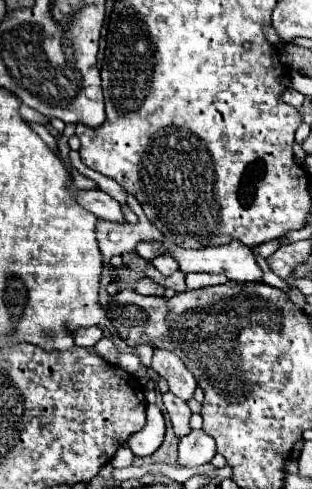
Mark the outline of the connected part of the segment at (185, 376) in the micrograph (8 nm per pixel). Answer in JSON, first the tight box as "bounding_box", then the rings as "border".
{"bounding_box":[151,350,197,400],"border":[[[155,350],[153,354],[153,362],[151,368],[167,380],[169,390],[179,396],[181,400],[189,400],[193,398],[193,392],[197,388],[195,378],[191,376],[191,372],[183,366],[183,362],[179,358],[175,358],[175,354],[171,354],[169,350]]]}

